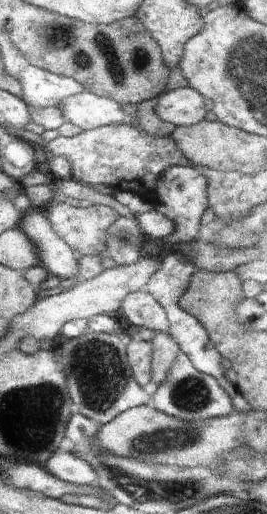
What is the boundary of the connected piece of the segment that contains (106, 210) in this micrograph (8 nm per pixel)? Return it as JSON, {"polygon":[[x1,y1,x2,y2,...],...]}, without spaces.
{"polygon":[[56,197,48,204,45,216,55,228,56,233,71,246,75,257,79,259,82,256,96,256,106,251,107,229,113,221,116,221,118,213,114,208,104,204,94,204,93,206,80,208]]}

